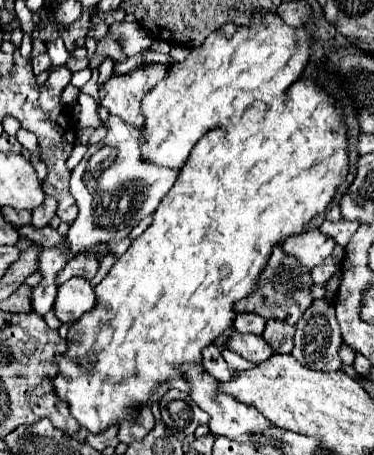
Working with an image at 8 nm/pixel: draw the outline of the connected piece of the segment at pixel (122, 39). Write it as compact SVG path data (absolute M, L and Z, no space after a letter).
M137 21L113 23L113 25L109 25L107 35L113 37L123 47L125 57L133 57L133 55L141 53L143 49L149 49L155 43L155 39L151 35L147 35L145 29L137 27Z

